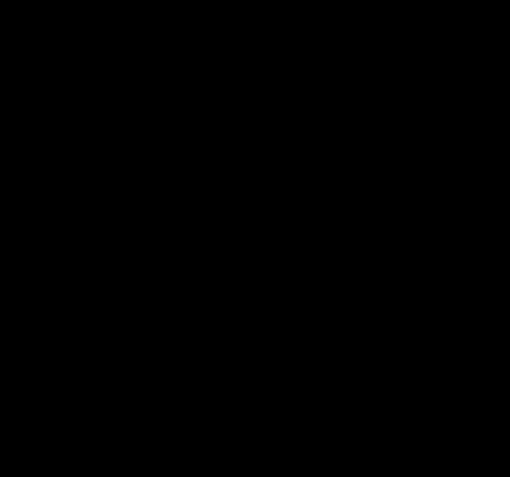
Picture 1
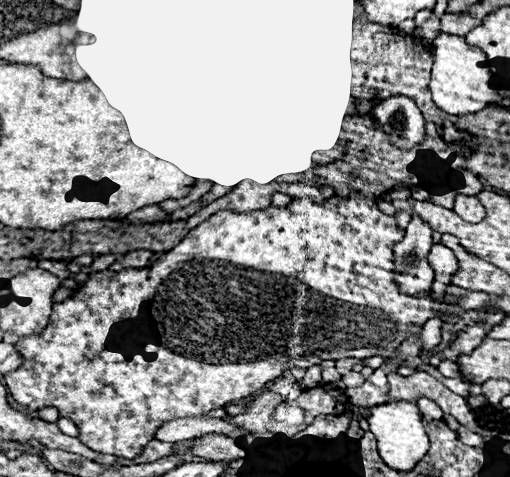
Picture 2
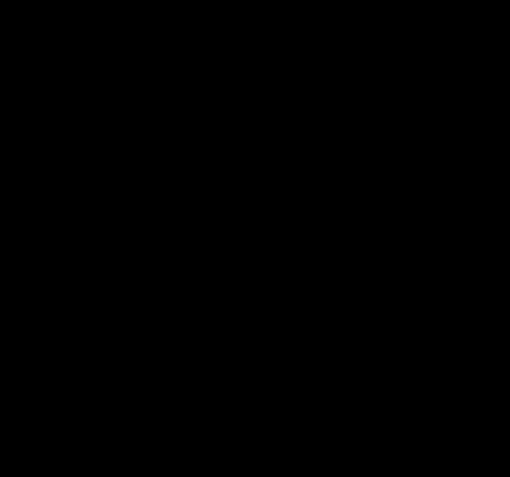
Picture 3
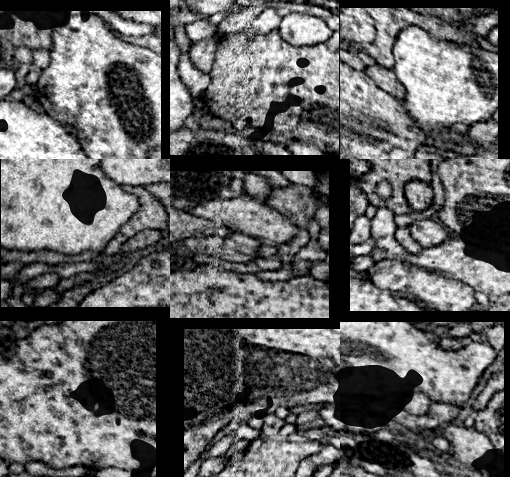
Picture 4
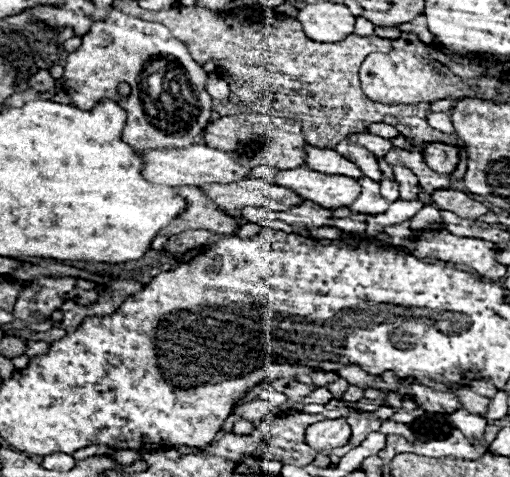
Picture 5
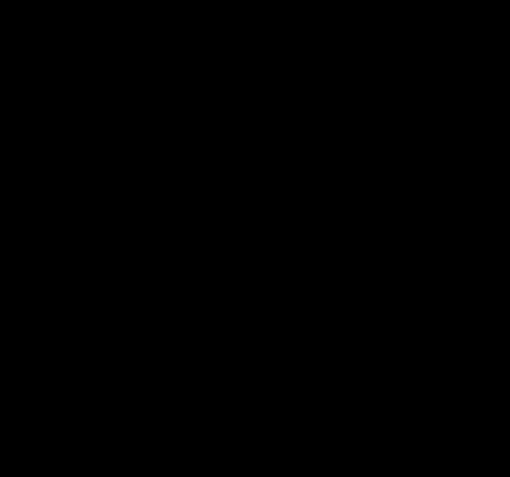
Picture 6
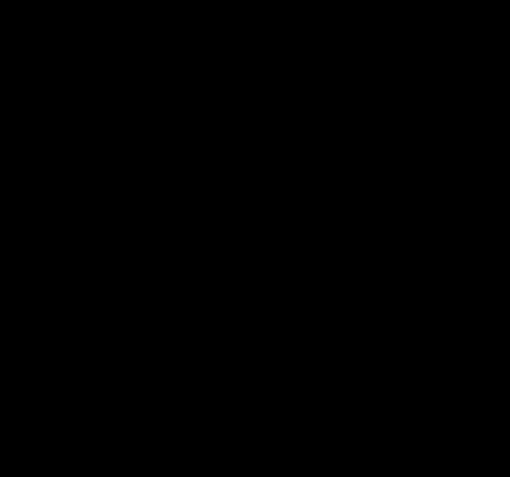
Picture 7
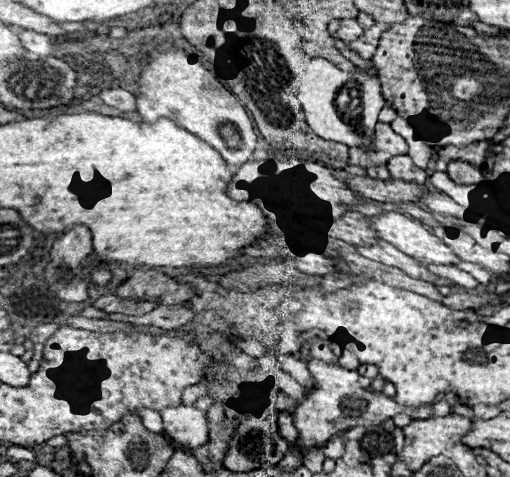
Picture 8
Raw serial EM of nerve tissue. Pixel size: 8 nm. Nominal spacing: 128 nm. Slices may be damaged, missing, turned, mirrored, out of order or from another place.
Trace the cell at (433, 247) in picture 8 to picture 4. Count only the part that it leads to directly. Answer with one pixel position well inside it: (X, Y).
(243, 214)

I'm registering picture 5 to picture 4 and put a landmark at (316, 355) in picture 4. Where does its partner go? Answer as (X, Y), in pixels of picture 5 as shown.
(353, 321)

